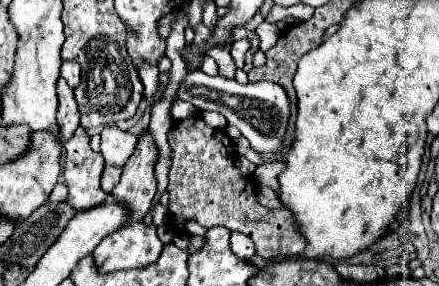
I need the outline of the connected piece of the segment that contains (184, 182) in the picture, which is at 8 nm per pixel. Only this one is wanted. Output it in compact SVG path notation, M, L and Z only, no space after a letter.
M195 115L179 121L169 131L169 145L173 149L173 163L169 169L169 213L175 229L185 219L195 219L205 229L223 225L229 231L239 231L251 237L257 253L269 261L297 255L305 249L305 235L299 231L295 215L287 209L269 211L259 205L255 191L247 191L249 179L243 177L235 165L235 145L221 131L211 129L205 121Z

